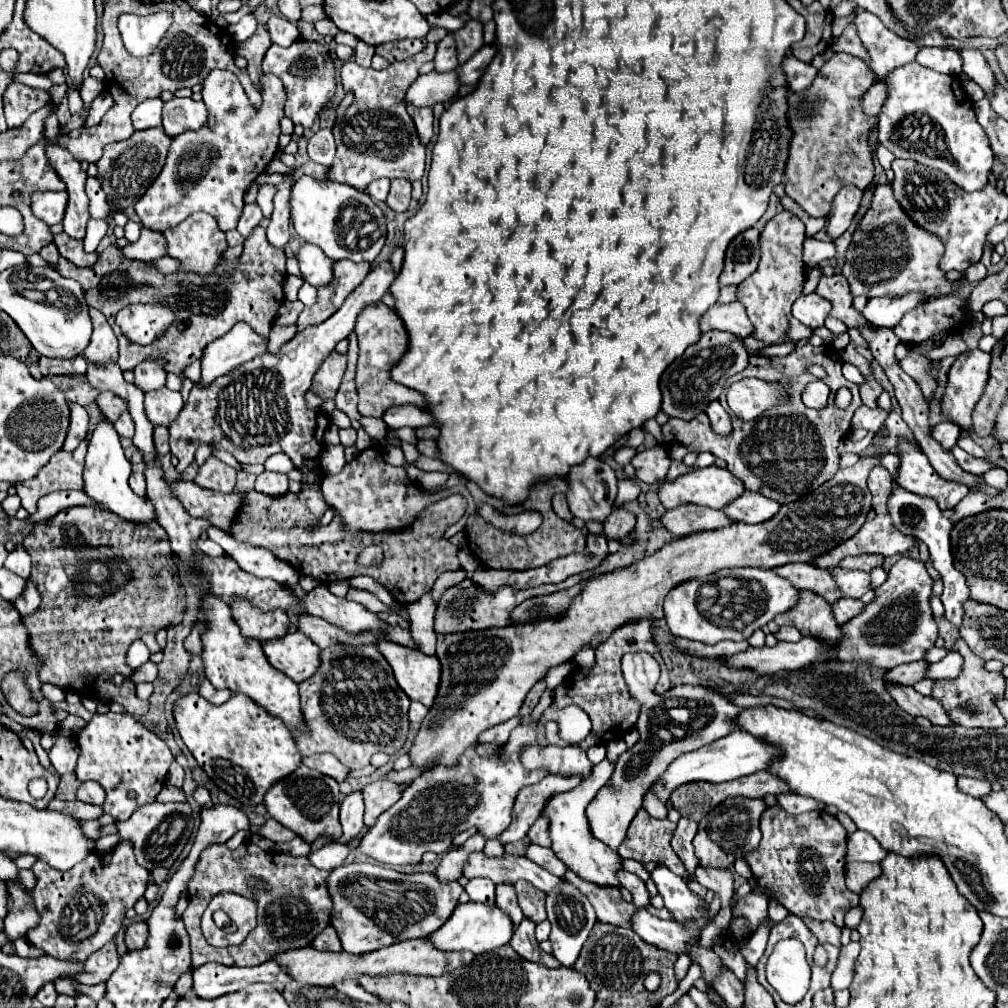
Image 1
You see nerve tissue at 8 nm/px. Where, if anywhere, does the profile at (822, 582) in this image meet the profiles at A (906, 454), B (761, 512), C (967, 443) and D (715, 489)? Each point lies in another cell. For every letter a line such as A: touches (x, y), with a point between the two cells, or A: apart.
A: apart
B: apart
C: apart
D: apart

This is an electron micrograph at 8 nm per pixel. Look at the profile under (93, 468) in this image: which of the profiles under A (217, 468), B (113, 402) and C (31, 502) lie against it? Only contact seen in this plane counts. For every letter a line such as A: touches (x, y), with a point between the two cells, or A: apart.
A: apart
B: touches (108, 420)
C: touches (83, 470)

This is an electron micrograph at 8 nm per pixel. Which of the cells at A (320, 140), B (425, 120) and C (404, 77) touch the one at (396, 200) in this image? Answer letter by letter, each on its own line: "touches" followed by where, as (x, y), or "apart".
A: apart
B: apart
C: touches (401, 178)

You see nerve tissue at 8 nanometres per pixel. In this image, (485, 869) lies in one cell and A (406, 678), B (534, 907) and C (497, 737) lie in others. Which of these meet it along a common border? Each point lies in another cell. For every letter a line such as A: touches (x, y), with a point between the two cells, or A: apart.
A: apart
B: touches (531, 884)
C: apart

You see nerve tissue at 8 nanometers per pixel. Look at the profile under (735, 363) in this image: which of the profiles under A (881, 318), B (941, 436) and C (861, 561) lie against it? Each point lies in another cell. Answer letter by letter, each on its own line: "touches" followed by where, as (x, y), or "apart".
A: apart
B: apart
C: apart

